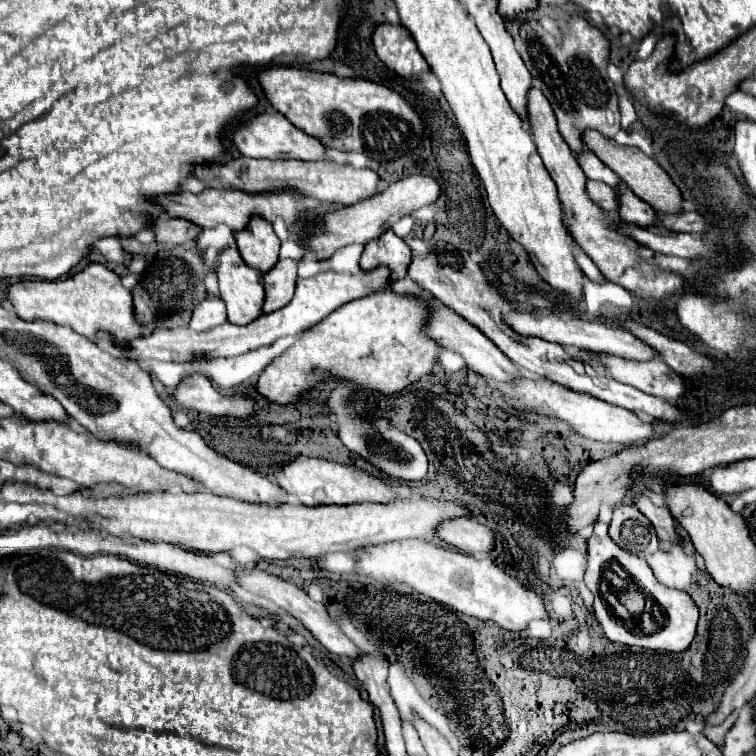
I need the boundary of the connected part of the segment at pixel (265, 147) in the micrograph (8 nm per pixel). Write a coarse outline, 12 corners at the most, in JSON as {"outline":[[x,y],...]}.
{"outline":[[279,113],[229,131],[245,157],[323,161],[325,147]]}

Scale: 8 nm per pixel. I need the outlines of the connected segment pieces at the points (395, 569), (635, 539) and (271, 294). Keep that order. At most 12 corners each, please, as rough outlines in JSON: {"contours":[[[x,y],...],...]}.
{"contours":[[[407,539],[359,569],[407,583],[507,631],[551,619],[543,597],[491,559]],[[635,505],[615,507],[609,535],[647,557],[659,549],[651,521]],[[281,259],[261,277],[263,313],[285,307],[297,283],[297,261]]]}

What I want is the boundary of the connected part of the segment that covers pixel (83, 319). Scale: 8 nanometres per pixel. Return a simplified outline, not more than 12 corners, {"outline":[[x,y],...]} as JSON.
{"outline":[[99,263],[57,281],[19,281],[21,319],[67,325],[91,341],[149,335],[131,289]]}

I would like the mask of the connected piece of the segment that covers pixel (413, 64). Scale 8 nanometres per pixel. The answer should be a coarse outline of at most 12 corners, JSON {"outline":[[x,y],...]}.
{"outline":[[405,27],[373,31],[377,57],[399,77],[431,73]]}

